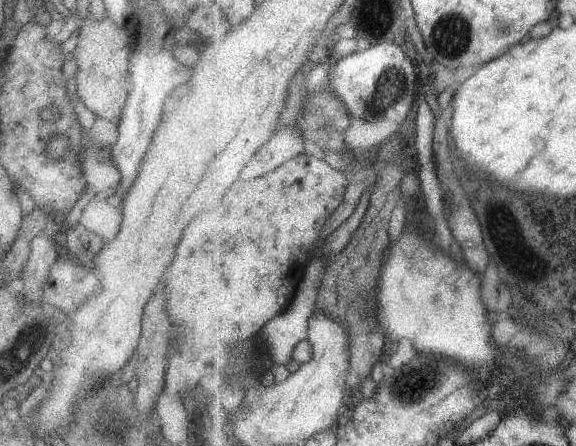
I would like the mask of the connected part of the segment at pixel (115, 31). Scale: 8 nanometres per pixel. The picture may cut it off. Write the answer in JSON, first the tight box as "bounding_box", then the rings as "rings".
{"bounding_box":[75,16,129,124],"rings":[[[105,16],[103,20],[85,18],[85,24],[79,27],[78,43],[75,48],[75,60],[78,70],[76,93],[81,102],[96,116],[109,118],[116,124],[121,120],[121,110],[127,100],[127,76],[129,76],[129,34],[127,30],[115,28],[113,20]]]}

